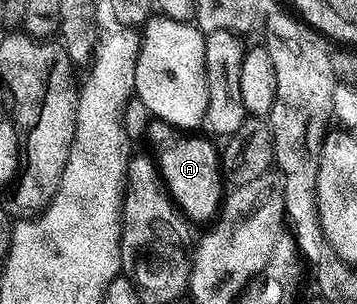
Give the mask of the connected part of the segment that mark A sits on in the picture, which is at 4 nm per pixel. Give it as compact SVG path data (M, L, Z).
M197 136L178 137L174 147L160 151L159 169L161 181L164 182L170 198L178 211L190 223L205 222L209 224L218 217L223 201L223 175L218 147L208 142L210 139L193 138Z

